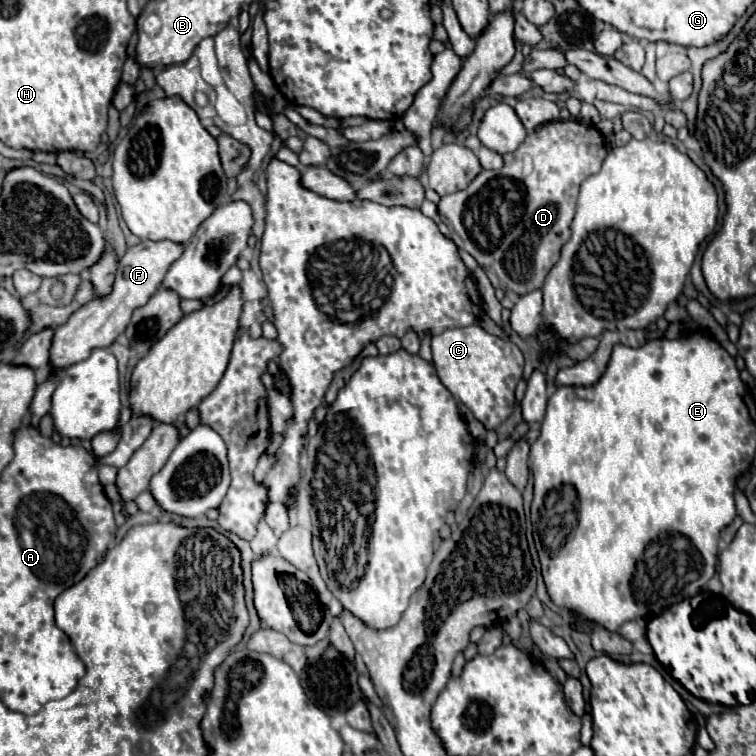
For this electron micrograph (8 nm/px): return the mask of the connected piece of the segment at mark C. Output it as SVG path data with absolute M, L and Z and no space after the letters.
M480 324L448 328L432 336L432 360L442 384L472 410L486 430L496 430L514 412L514 388L522 378L524 356L510 340L488 334Z

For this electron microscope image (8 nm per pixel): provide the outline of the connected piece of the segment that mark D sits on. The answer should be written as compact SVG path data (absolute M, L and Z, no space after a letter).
M578 120L544 124L544 128L530 132L514 154L504 156L504 168L484 170L464 192L442 196L438 216L454 230L454 244L474 256L494 288L500 286L524 296L542 288L544 276L556 264L560 248L568 240L578 186L600 170L606 154L604 138L594 126Z

